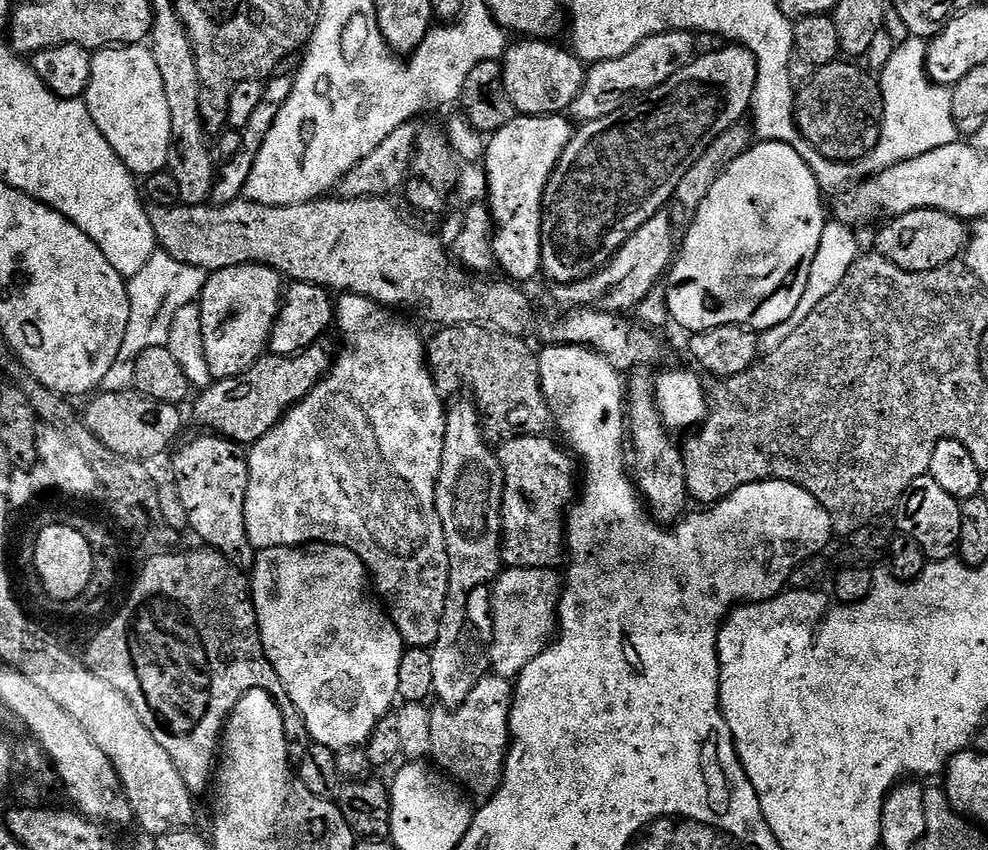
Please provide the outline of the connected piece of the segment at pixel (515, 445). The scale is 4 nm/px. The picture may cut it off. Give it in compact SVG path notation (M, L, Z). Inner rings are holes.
M547 435L515 436L512 440L503 441L498 448L500 465L504 471L502 502L504 535L500 546L500 558L510 568L555 569L556 563L562 560L566 552L566 513L573 503L574 493L578 488L578 468L573 457L563 447L560 449L554 441L548 439Z

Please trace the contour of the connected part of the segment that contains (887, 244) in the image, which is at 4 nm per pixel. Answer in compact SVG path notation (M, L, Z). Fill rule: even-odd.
M910 210L910 214L889 219L884 226L876 236L874 250L882 258L894 262L894 266L907 272L938 270L938 266L955 264L965 255L965 249L969 245L969 225L942 210Z

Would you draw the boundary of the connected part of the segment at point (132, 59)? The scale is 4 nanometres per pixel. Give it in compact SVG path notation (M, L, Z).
M113 46L99 49L92 57L90 82L86 93L86 103L94 126L102 130L106 142L122 158L122 162L137 177L143 178L167 169L172 127L170 126L170 106L166 102L166 90L162 90L162 74L154 63L151 51L144 46Z

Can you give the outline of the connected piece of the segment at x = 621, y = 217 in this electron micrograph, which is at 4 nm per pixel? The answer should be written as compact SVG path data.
M739 46L724 47L728 48L697 55L691 64L678 70L678 74L655 88L647 98L573 131L572 141L556 163L544 191L542 272L553 280L553 285L577 284L609 264L638 226L646 226L654 214L669 207L668 200L670 204L675 197L678 182L710 150L710 142L749 115L758 78L756 56Z

